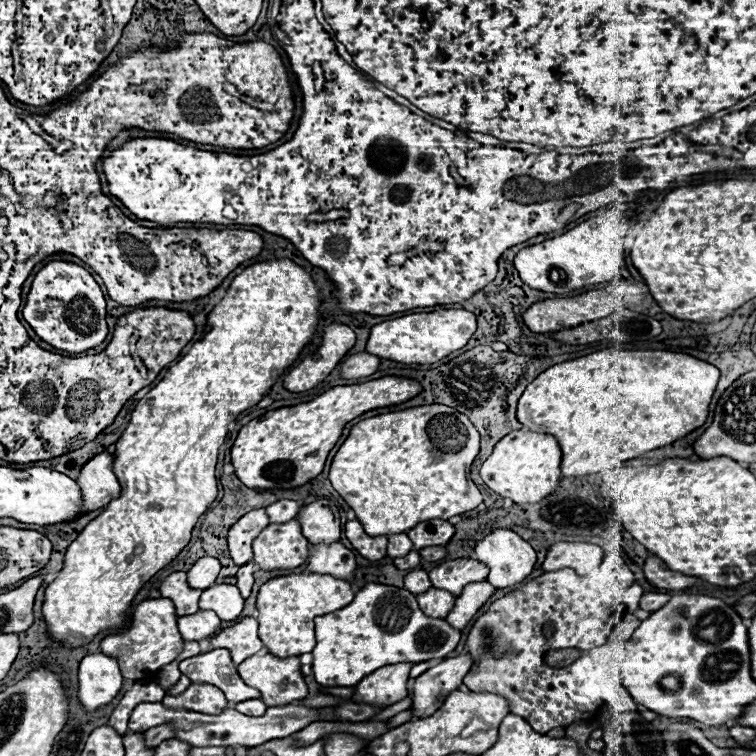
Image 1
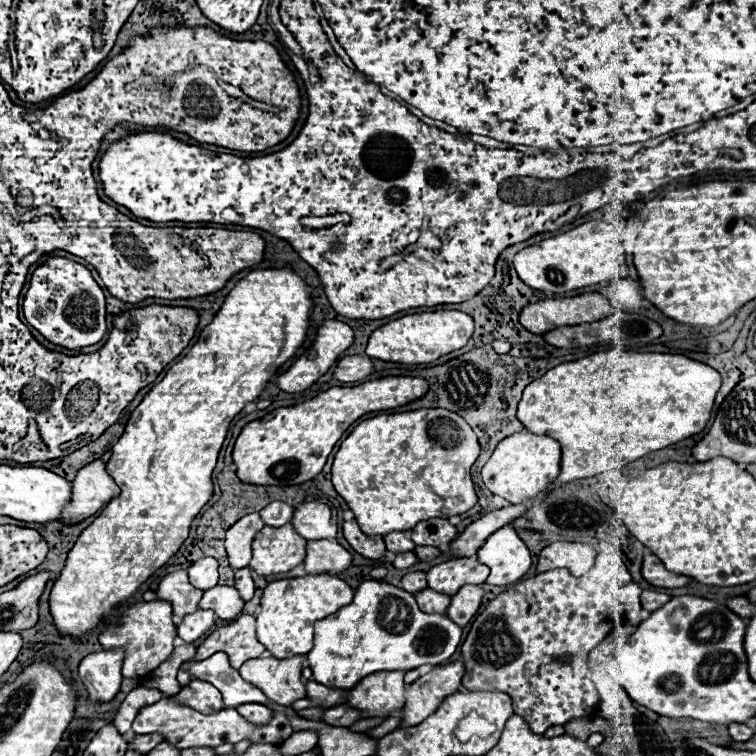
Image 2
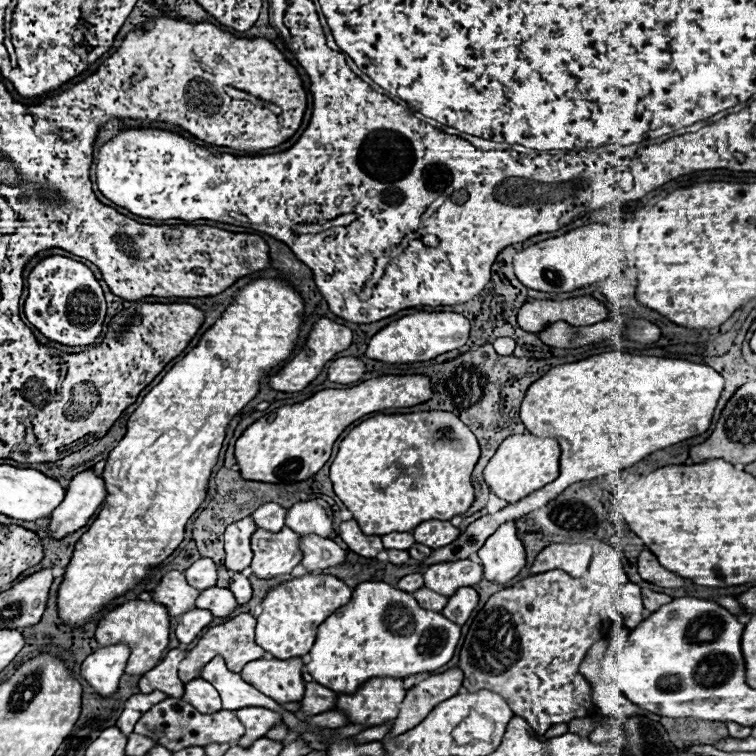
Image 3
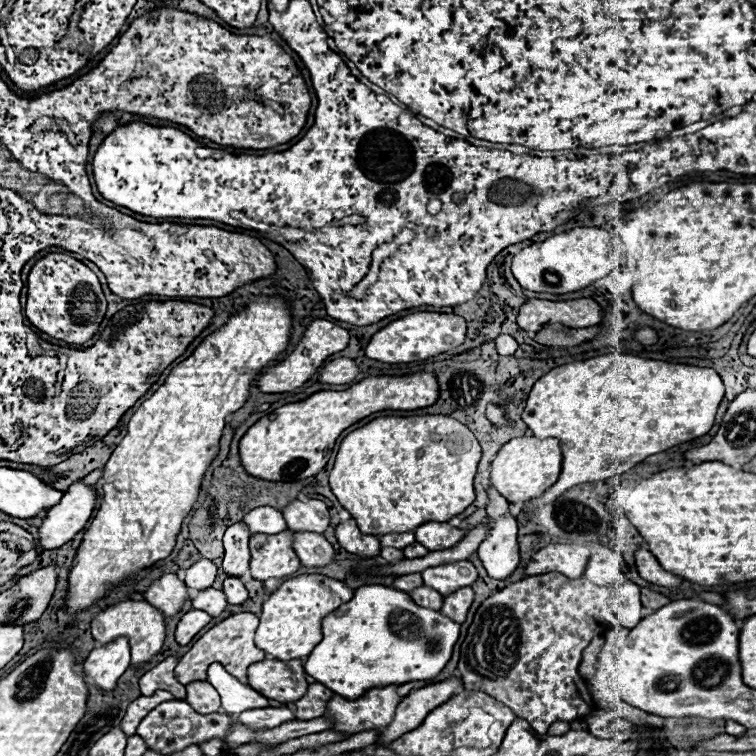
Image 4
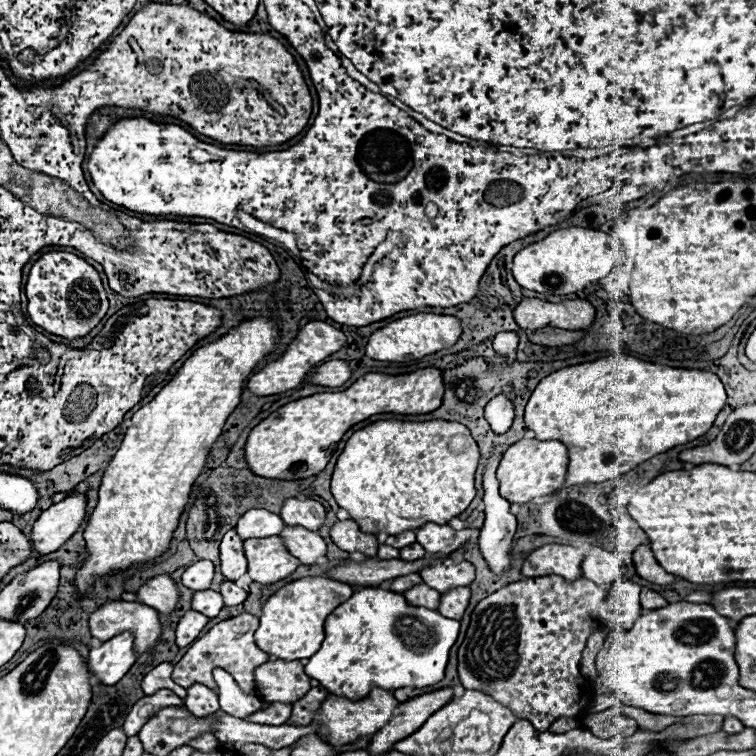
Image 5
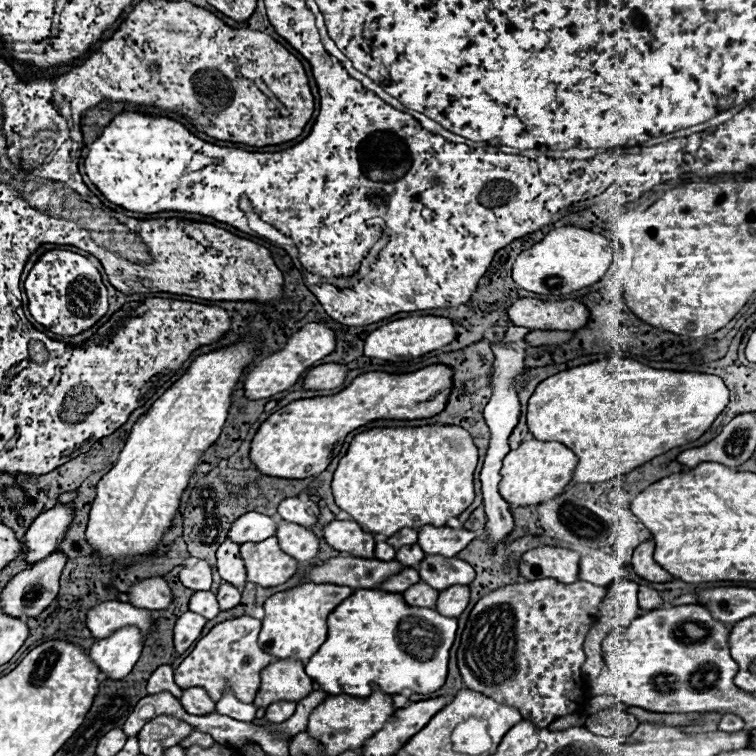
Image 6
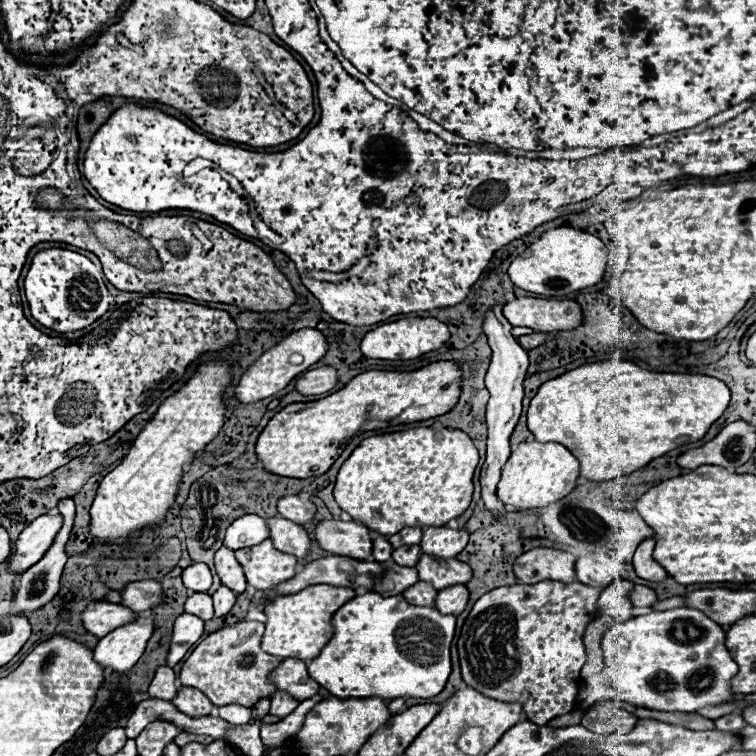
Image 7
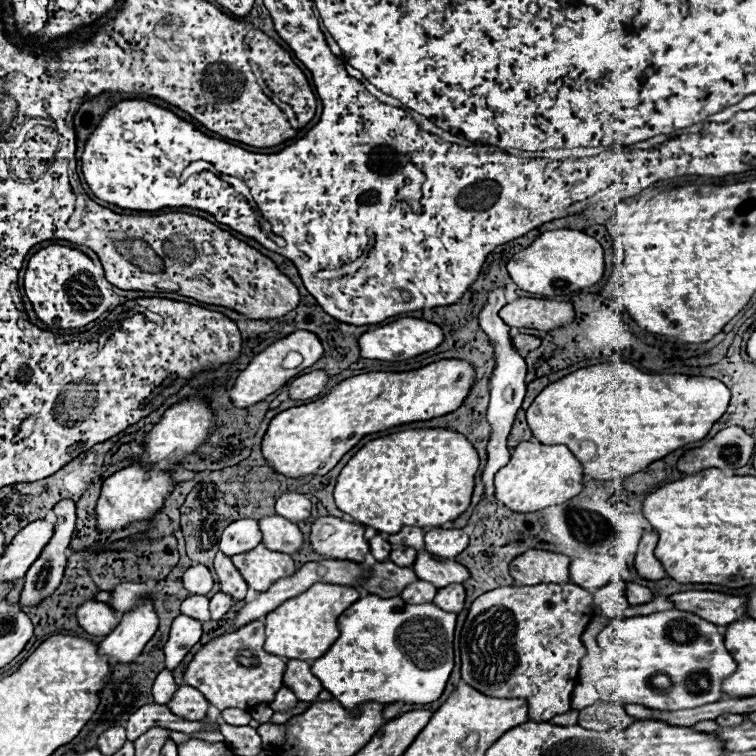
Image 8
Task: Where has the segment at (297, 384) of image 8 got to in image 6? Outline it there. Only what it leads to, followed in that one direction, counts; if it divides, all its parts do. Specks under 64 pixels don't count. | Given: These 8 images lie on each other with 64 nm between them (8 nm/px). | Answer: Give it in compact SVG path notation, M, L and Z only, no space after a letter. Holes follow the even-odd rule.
M334 362L322 364L322 366L312 368L306 374L304 388L306 390L332 390L344 382L346 374L348 374L348 370L342 364L334 364Z

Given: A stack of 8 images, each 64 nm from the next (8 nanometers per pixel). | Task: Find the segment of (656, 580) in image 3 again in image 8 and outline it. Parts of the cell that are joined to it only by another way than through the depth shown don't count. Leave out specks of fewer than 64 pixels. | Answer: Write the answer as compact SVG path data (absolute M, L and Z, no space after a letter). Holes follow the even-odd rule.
M650 532L650 534L644 534L642 540L640 540L640 546L638 546L638 552L636 552L636 570L642 578L646 580L660 580L666 576L662 564L654 558L654 548L656 548L656 542L658 542L658 534L656 532Z

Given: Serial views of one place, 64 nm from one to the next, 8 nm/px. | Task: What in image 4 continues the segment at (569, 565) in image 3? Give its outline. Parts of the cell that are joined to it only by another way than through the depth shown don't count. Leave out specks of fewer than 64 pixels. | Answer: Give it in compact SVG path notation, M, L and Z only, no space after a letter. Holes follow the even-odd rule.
M548 544L538 550L526 566L526 576L560 572L568 578L580 578L586 570L590 548L582 544Z

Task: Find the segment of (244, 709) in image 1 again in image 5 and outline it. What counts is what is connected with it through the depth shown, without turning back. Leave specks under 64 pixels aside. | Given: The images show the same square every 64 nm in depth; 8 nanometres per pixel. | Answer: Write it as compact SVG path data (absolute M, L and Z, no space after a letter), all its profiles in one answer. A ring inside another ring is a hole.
M274 702L264 710L258 710L256 714L246 716L248 722L256 722L256 724L268 724L268 726L280 726L284 722L288 722L288 718L292 716L292 704L282 704L282 702Z

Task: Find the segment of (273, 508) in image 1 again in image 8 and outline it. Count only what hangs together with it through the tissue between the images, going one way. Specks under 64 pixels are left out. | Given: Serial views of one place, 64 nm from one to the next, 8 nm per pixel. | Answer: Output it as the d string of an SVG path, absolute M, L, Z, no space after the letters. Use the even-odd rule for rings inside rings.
M242 518L232 522L224 530L220 538L220 550L228 556L234 556L244 550L252 550L252 546L258 546L260 542L262 542L262 532L260 532L258 520Z

